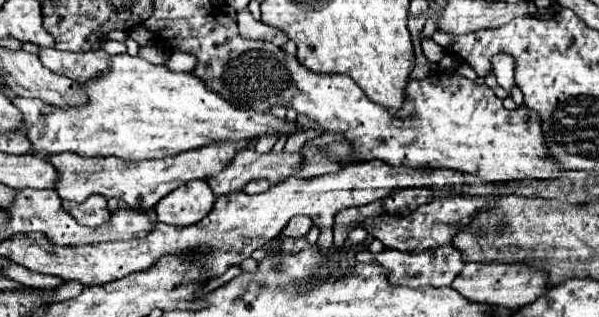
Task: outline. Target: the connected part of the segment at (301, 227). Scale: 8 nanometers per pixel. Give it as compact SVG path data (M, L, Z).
M295 216L285 228L283 228L283 236L291 236L291 238L301 238L309 232L311 228L311 218L309 216Z

